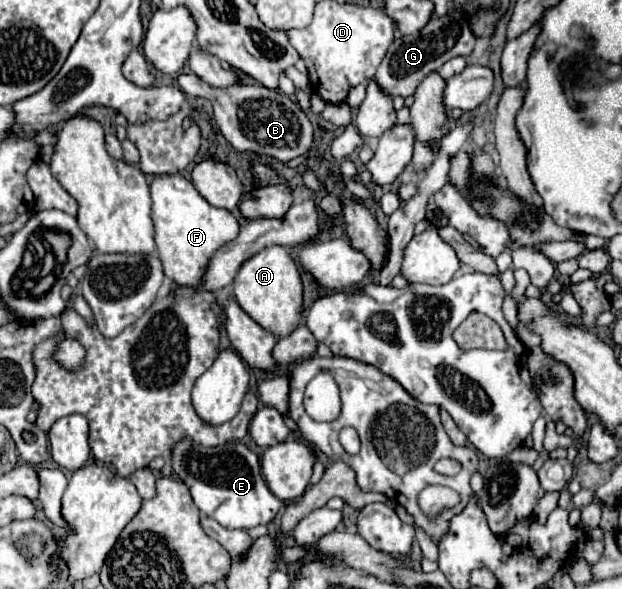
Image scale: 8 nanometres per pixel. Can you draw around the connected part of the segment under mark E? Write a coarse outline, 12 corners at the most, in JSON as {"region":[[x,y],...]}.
{"region":[[184,438],[170,462],[200,512],[230,530],[282,502],[242,442]]}

